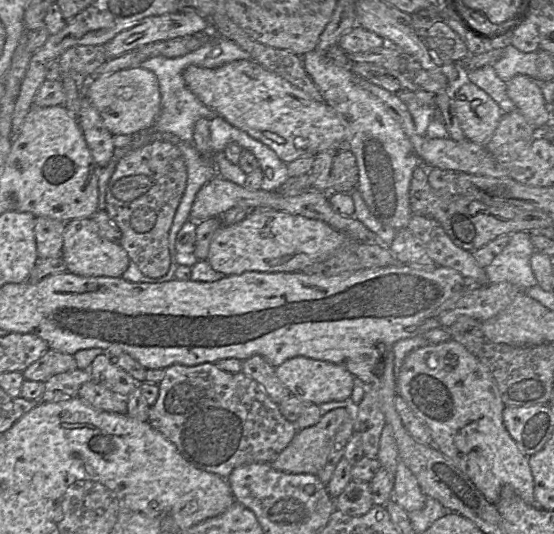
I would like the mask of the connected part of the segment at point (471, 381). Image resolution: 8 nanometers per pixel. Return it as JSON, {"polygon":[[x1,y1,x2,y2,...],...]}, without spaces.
{"polygon":[[450,339,410,352,397,376,396,392,427,426,432,445,473,481,488,502,496,504,502,488,510,486,526,504,536,506,529,457,521,452,504,425,503,411,506,406,497,384,488,368,465,346]]}

